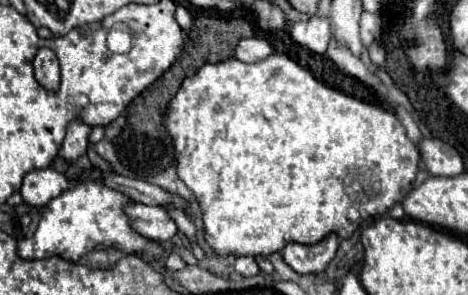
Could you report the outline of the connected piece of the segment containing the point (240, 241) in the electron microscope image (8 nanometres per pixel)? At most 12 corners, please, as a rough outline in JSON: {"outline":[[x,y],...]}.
{"outline":[[283,53],[165,127],[217,255],[349,239],[413,187],[376,103]]}

